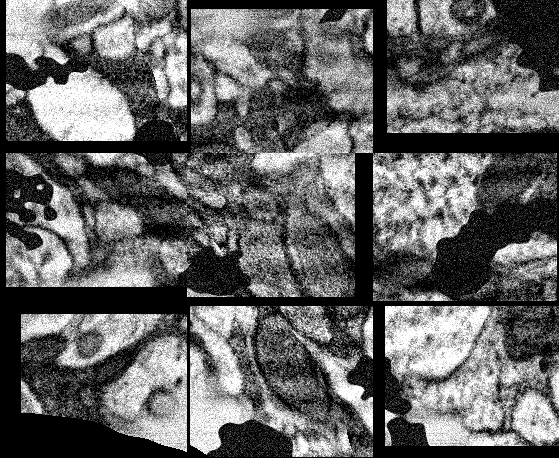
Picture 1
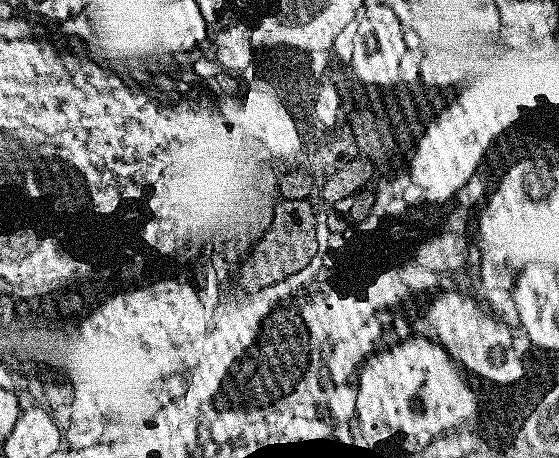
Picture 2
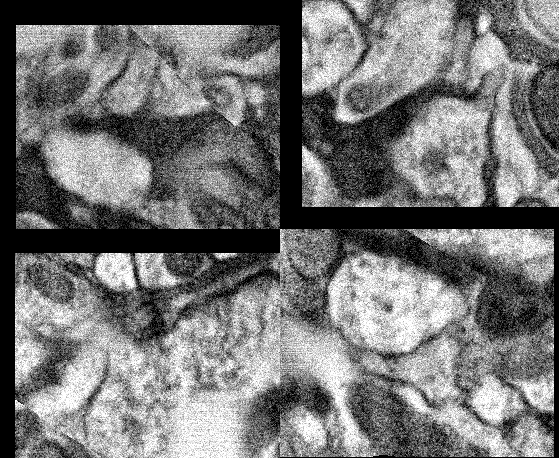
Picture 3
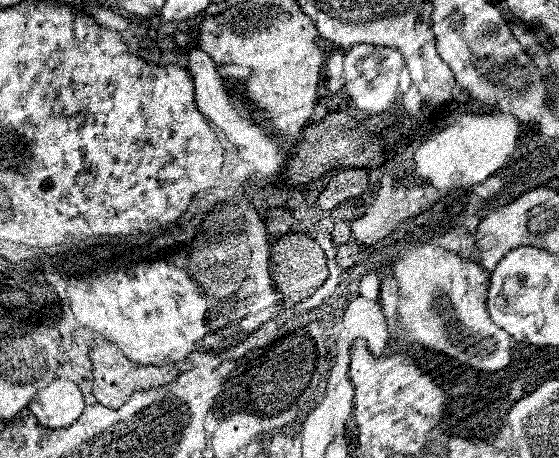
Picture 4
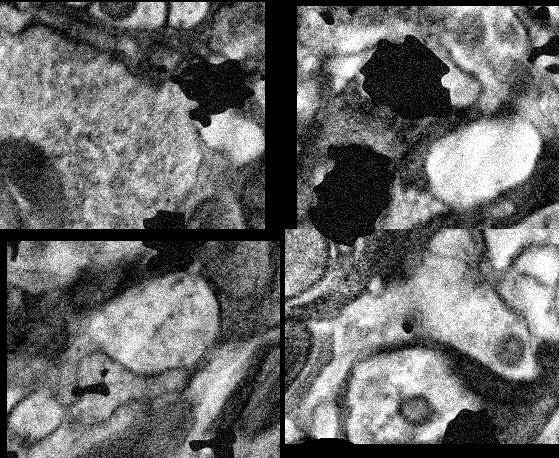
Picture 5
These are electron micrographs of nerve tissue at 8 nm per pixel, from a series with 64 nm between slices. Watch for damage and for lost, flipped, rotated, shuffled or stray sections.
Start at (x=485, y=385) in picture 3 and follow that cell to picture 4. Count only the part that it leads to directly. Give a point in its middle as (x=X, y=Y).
(x=59, y=407)

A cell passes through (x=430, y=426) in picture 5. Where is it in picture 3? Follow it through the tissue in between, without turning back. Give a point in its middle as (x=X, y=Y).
(x=455, y=127)

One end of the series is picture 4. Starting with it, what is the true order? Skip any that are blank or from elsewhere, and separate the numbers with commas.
4, 3, 5, 1, 2

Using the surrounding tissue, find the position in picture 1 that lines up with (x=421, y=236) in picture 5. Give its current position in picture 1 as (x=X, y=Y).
(x=141, y=207)

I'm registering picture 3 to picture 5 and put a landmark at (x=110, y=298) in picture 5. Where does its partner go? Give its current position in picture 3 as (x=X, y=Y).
(x=436, y=275)

